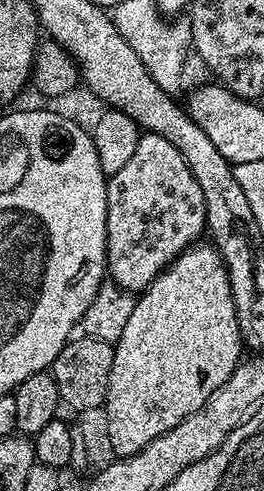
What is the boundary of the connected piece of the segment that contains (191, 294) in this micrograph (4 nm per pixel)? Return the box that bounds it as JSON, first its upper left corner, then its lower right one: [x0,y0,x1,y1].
[104,246,244,457]

